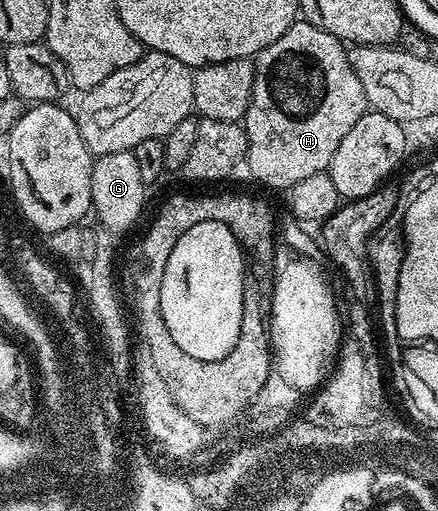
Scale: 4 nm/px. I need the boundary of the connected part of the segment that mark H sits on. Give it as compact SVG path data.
M296 22L289 26L289 30L285 30L285 34L281 34L281 38L277 38L277 42L265 46L265 50L261 50L259 55L254 57L255 77L253 78L253 90L249 98L247 113L245 113L241 121L241 127L247 134L245 168L247 164L252 178L257 183L264 184L267 188L283 188L283 190L289 190L304 178L309 178L318 172L327 171L327 168L331 164L333 153L337 151L337 146L341 146L341 138L345 138L345 134L349 134L349 130L353 130L357 118L361 118L369 108L367 99L365 98L365 90L361 90L361 82L357 78L357 74L353 70L347 54L348 49L345 47L344 41L338 40L333 34L329 34L325 30L321 30L317 26L306 22Z

